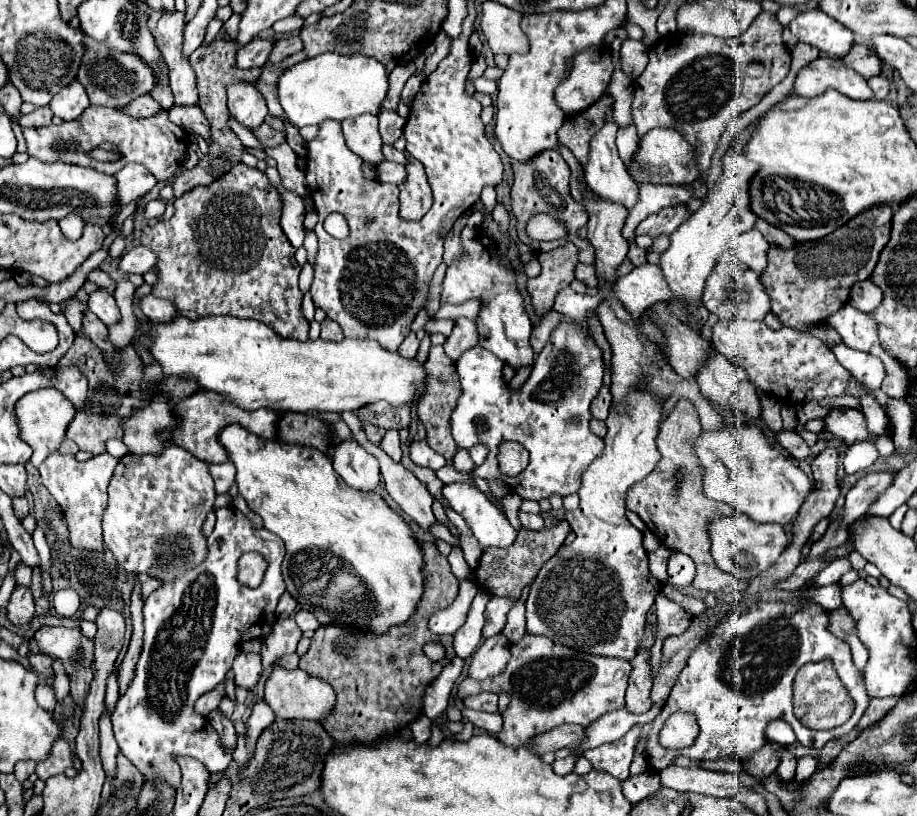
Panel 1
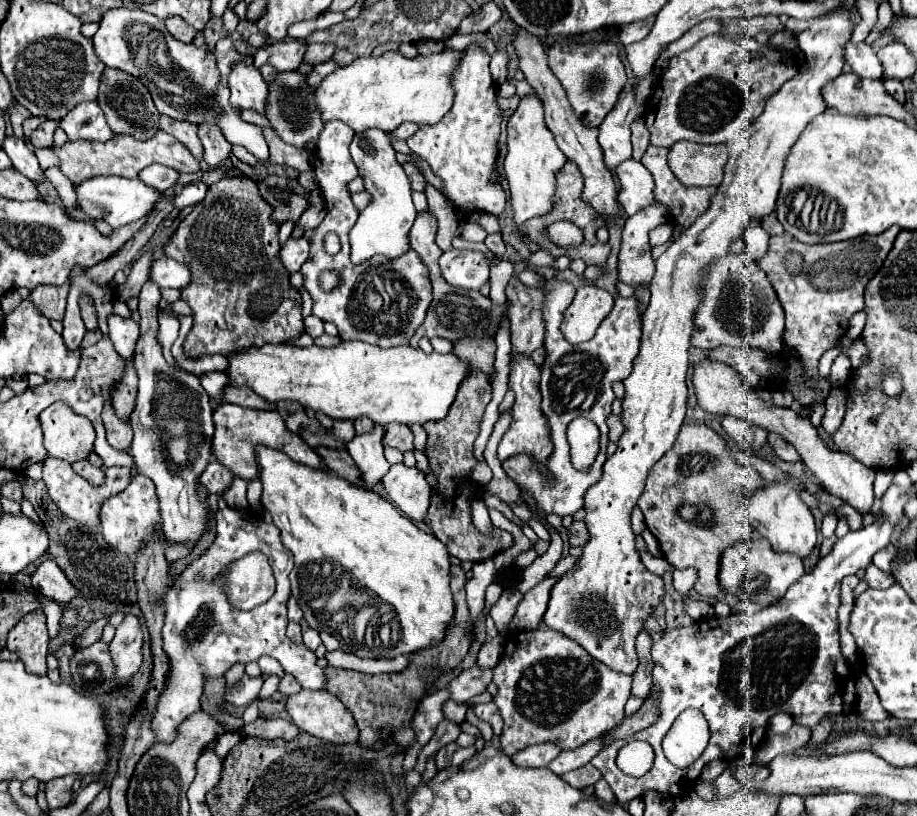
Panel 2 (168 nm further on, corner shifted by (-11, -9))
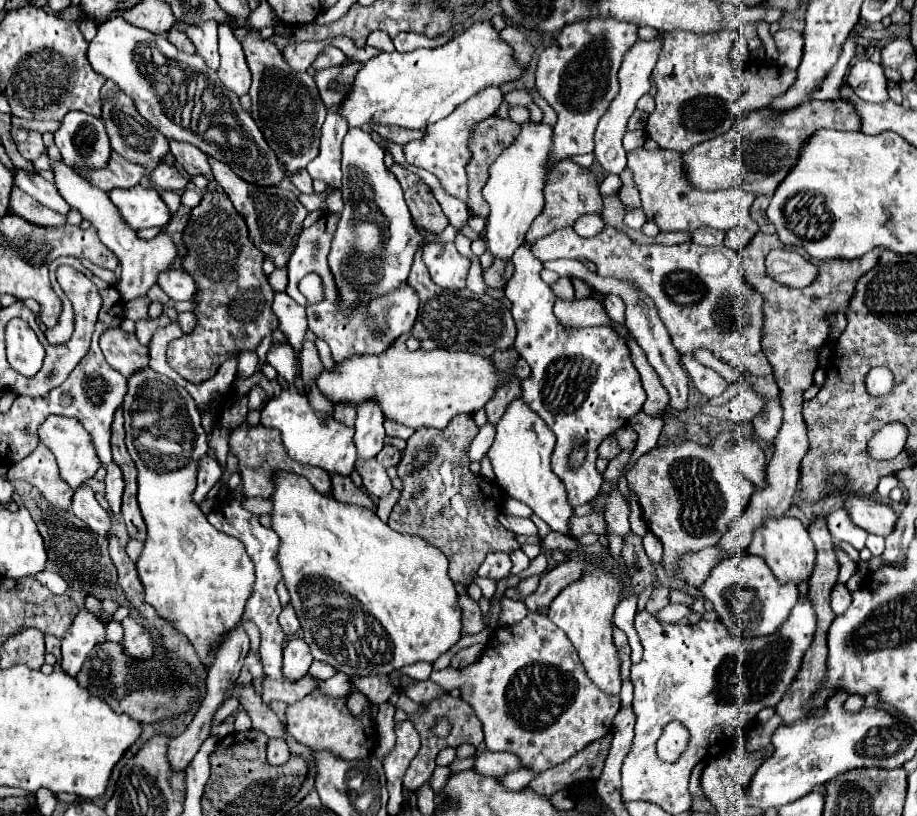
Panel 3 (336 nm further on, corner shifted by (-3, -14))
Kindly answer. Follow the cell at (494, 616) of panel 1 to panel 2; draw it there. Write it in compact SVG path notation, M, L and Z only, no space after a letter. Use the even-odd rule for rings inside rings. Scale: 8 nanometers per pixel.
M544 577L536 587L532 587L524 599L520 601L516 615L512 619L512 625L508 627L508 631L512 629L534 629L536 623L542 621L546 607L548 607L548 599L550 599L550 591L552 585L556 583L556 577Z

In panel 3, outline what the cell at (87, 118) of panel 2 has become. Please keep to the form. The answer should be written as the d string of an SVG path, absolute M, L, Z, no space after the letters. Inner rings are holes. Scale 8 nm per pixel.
M68 112L54 134L62 162L68 166L104 168L110 142L100 118L84 112Z

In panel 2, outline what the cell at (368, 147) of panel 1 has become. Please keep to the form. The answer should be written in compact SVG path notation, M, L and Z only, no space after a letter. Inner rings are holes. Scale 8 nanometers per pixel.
M370 129L356 133L350 143L350 155L358 167L358 175L364 179L364 191L370 193L370 203L360 211L356 225L350 231L350 261L360 265L374 255L386 259L398 259L410 251L410 229L416 219L416 209L412 203L410 179L404 173L402 165L396 161L396 151L390 145L390 139L384 131Z

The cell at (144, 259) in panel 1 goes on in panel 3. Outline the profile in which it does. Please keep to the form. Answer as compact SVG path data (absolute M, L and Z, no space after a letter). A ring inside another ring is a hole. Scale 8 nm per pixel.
M168 268L164 270L160 276L158 276L158 282L156 282L168 296L170 300L174 302L184 302L184 300L192 300L198 286L194 282L192 276L188 276L184 270L174 270L174 268Z

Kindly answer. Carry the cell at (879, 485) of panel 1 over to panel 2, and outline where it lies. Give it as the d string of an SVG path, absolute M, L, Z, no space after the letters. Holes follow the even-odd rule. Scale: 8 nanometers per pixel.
M876 473L876 481L874 481L874 495L876 499L880 499L884 495L884 491L888 489L888 485L892 483L892 475L894 473Z

